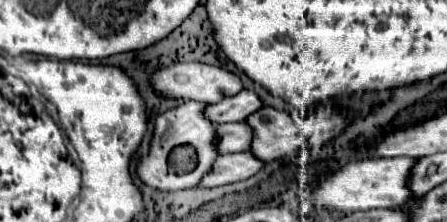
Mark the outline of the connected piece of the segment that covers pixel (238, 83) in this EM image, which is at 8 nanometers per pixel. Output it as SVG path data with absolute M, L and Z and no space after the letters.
M175 63L171 67L165 67L153 75L153 87L157 93L167 97L181 97L181 99L195 99L205 103L219 103L225 97L237 95L245 85L243 77L237 73L231 73L223 67L207 65L207 63Z

